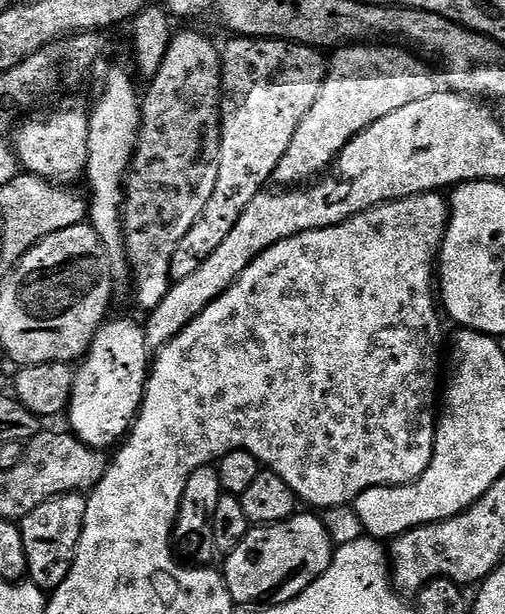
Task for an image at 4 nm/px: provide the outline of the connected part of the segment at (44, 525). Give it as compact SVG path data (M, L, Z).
M85 493L61 494L52 500L40 504L40 508L32 508L28 516L20 520L24 536L24 556L28 556L26 573L29 581L44 592L53 592L64 584L64 576L72 572L72 564L76 560L76 548L80 544L80 532L84 528L84 512L86 511Z

